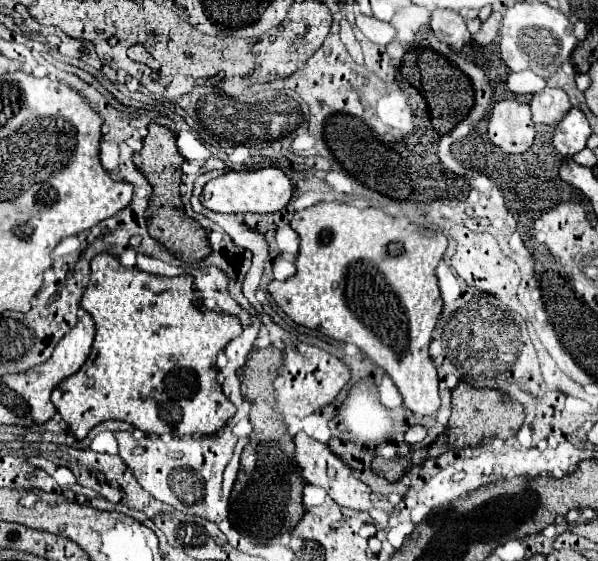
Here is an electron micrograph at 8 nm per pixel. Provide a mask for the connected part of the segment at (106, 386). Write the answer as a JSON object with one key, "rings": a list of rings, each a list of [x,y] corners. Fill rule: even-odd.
{"rings":[[[98,253],[92,263],[92,275],[90,275],[90,283],[82,295],[82,307],[90,313],[90,317],[94,319],[96,323],[96,337],[94,337],[94,345],[92,345],[92,353],[90,353],[90,359],[84,363],[84,367],[66,377],[62,383],[56,385],[56,389],[52,391],[52,403],[56,407],[56,411],[62,415],[64,423],[68,425],[70,433],[76,437],[76,439],[84,439],[88,435],[88,431],[102,423],[102,421],[108,421],[108,419],[118,419],[118,421],[126,421],[138,429],[142,429],[144,433],[154,433],[154,435],[164,435],[164,433],[170,433],[170,435],[176,435],[176,437],[182,437],[182,435],[212,435],[216,431],[220,431],[228,419],[236,413],[236,407],[226,399],[226,395],[222,393],[222,387],[216,383],[216,355],[234,339],[240,335],[242,327],[240,327],[240,321],[234,317],[234,315],[224,315],[224,313],[214,313],[206,307],[202,307],[200,303],[196,303],[196,295],[194,295],[194,287],[192,287],[192,275],[178,275],[178,277],[156,277],[156,275],[148,275],[136,267],[128,269],[128,267],[122,267],[120,261],[108,253]]]}

